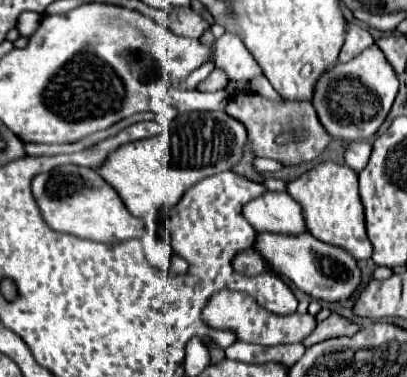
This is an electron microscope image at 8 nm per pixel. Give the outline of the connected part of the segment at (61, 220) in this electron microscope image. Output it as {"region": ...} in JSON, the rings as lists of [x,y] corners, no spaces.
{"region":[[[62,165],[48,173],[40,173],[32,181],[32,193],[42,211],[42,217],[54,231],[108,243],[142,237],[144,233],[142,219],[128,213],[120,195],[116,195],[114,187],[110,187],[96,169]]]}

